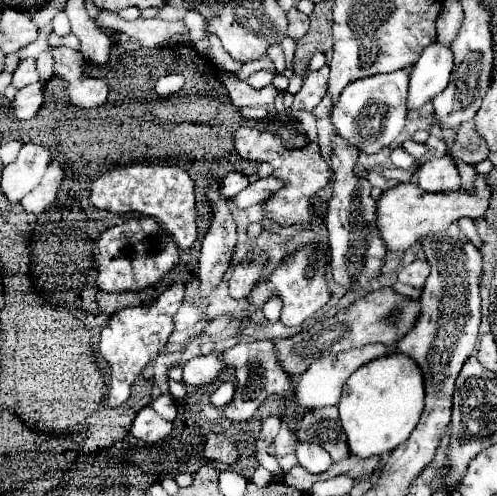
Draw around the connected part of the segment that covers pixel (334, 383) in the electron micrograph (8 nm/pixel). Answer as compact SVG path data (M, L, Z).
M377 343L377 345L367 345L365 349L351 349L351 353L339 353L337 357L319 357L317 361L313 361L313 365L309 365L309 369L299 379L297 405L305 411L315 411L315 409L337 405L337 401L341 397L341 389L343 389L345 381L349 379L349 375L353 371L357 371L361 365L365 365L373 359L387 357L387 355L393 355L393 353L395 353L393 347Z

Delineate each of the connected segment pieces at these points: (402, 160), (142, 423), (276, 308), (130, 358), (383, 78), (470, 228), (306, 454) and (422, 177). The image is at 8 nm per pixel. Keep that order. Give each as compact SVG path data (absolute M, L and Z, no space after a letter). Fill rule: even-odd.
M397 147L397 149L391 151L391 161L393 161L399 169L405 169L405 171L411 171L411 173L413 173L413 171L417 169L417 165L419 165L419 163L417 163L413 157L409 157L401 147Z
M151 405L143 407L131 425L133 437L147 441L147 443L157 443L157 441L165 439L171 433L171 429L173 429L173 425L169 421L165 421L163 417L159 417Z
M273 295L273 297L263 305L263 315L265 315L265 319L269 319L269 321L277 321L279 315L281 315L281 309L283 309L281 299L279 299L277 295Z
M173 283L157 297L157 303L145 305L145 307L143 305L125 307L111 315L109 323L99 333L99 353L107 359L107 363L111 367L109 379L111 379L113 393L127 393L127 389L131 393L135 377L139 377L141 371L165 349L165 345L173 333L173 317L175 317L177 309L181 307L183 297L185 297L185 285Z
M407 71L367 77L349 83L337 97L337 103L329 109L329 123L339 137L343 137L361 153L379 153L381 149L391 147L391 143L401 135L405 127L407 83Z
M463 217L463 219L457 221L457 225L459 225L459 229L469 237L469 241L471 241L475 247L481 247L481 239L479 239L479 235L477 235L477 227L475 227L473 219Z
M299 443L297 445L297 459L301 467L305 467L311 474L320 474L331 467L331 455L317 443Z
M447 155L439 159L429 159L423 165L419 165L417 177L419 177L419 187L427 193L449 193L461 189L459 171L453 159Z

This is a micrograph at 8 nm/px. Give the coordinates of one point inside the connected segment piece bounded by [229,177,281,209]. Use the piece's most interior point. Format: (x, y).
(256, 192)

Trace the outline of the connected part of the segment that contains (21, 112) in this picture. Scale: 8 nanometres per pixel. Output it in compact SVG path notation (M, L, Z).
M33 83L33 85L27 85L27 87L19 89L15 99L13 99L15 117L17 119L35 117L39 107L41 107L41 103L43 103L43 85L41 83Z

